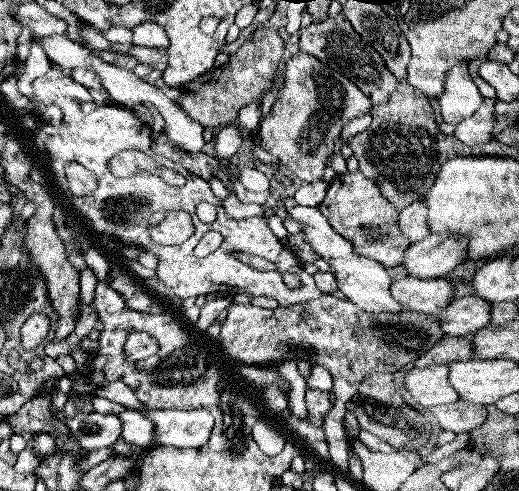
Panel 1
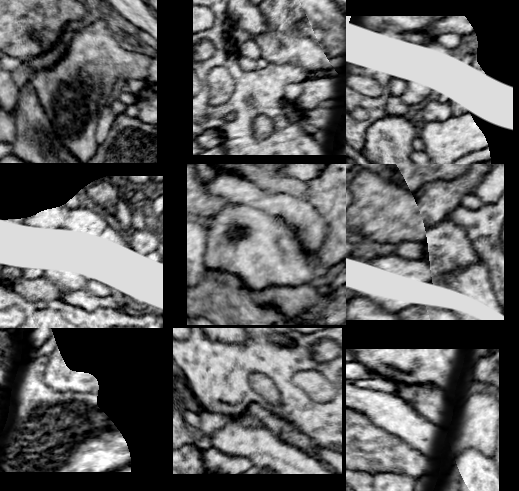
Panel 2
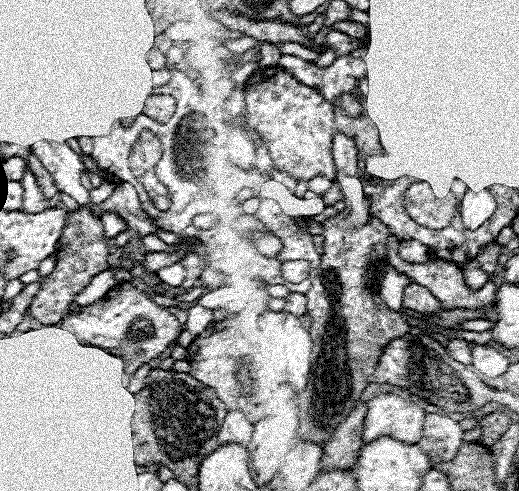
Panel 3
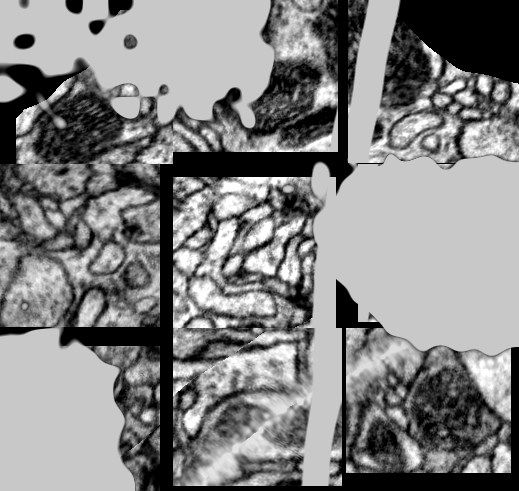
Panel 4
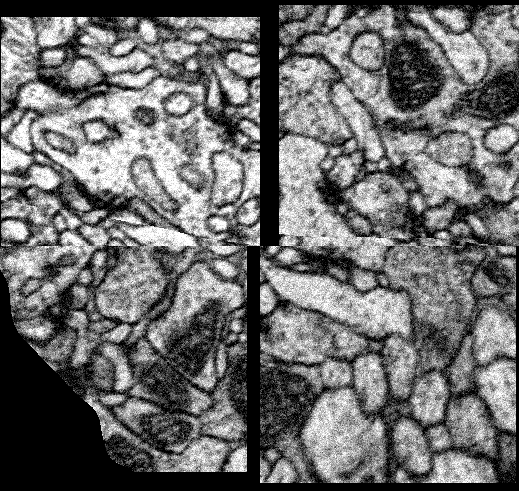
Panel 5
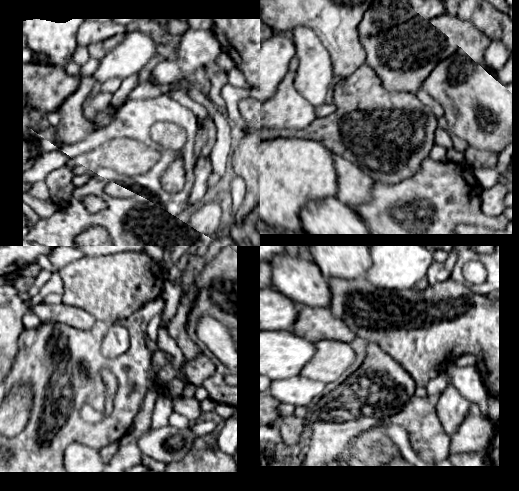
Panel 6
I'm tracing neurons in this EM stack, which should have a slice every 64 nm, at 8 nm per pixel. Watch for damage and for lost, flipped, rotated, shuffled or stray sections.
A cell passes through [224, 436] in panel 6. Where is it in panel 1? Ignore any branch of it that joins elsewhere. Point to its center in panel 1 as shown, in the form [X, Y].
[45, 445]

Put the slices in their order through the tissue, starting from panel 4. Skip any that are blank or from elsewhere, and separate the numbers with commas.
4, 2, 5, 1, 3, 6

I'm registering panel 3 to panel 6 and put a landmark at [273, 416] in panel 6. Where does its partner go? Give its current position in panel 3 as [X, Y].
[480, 456]

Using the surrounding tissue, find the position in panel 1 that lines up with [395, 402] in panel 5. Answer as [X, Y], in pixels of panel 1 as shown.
[451, 281]

